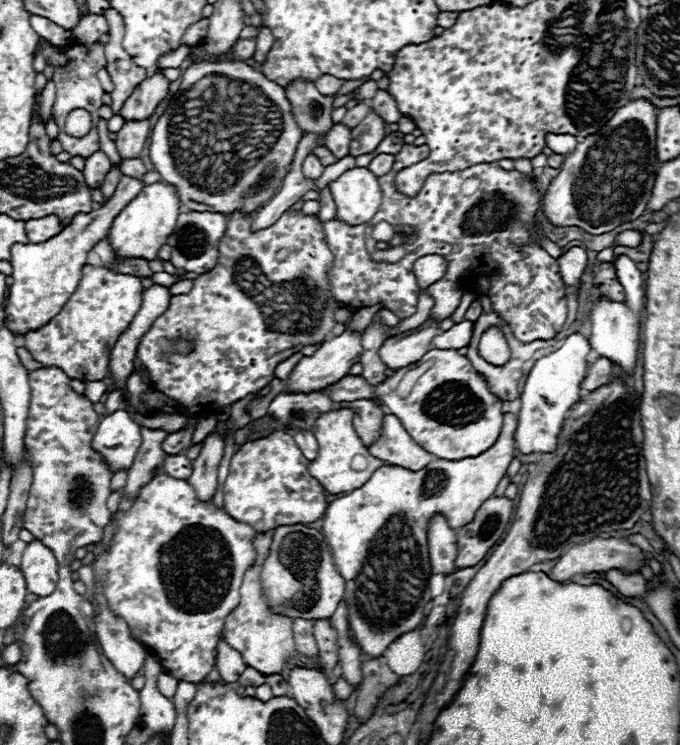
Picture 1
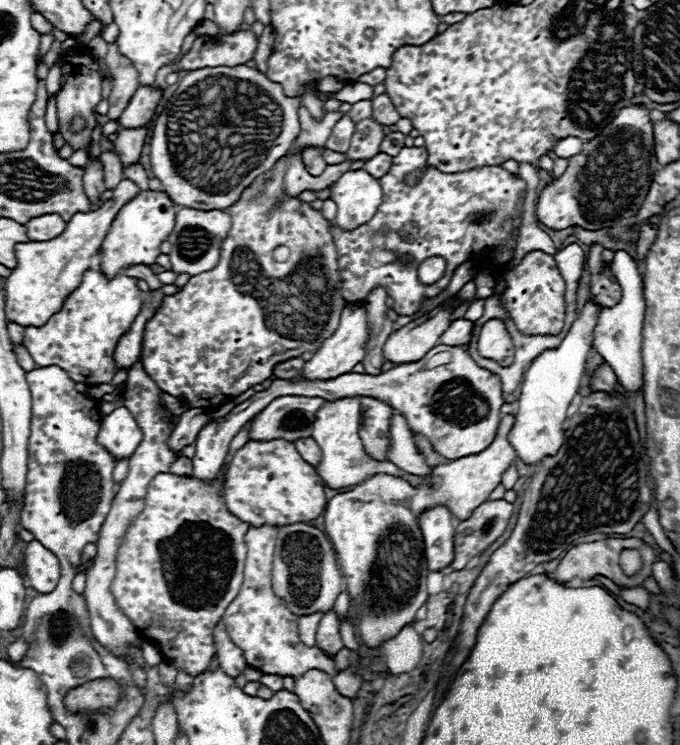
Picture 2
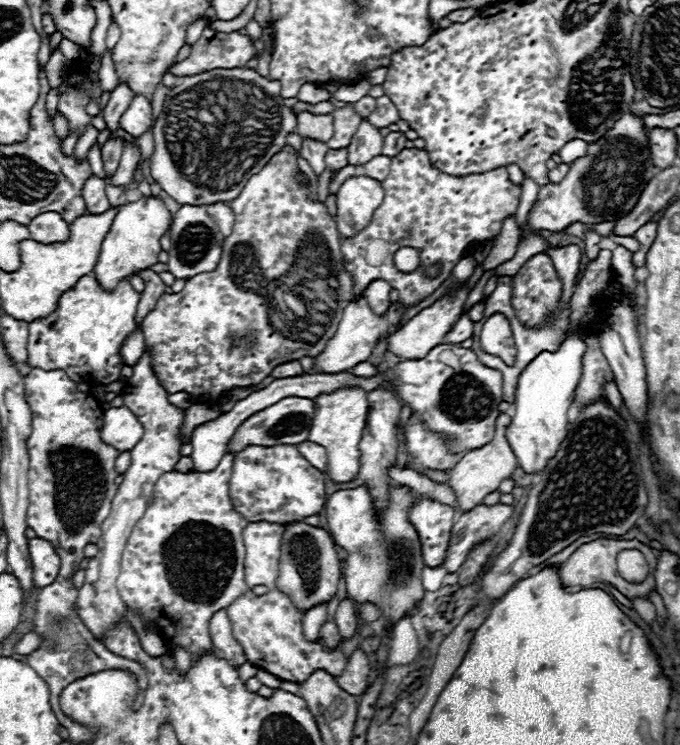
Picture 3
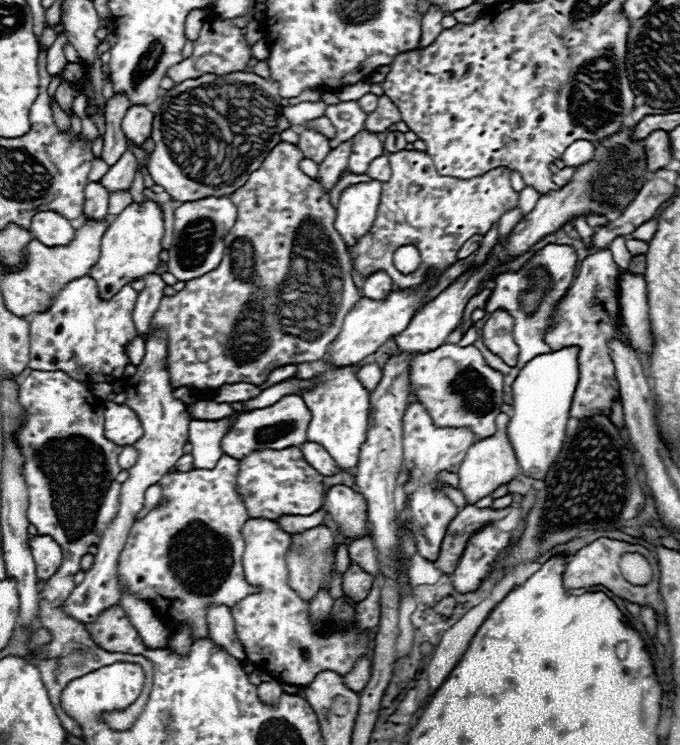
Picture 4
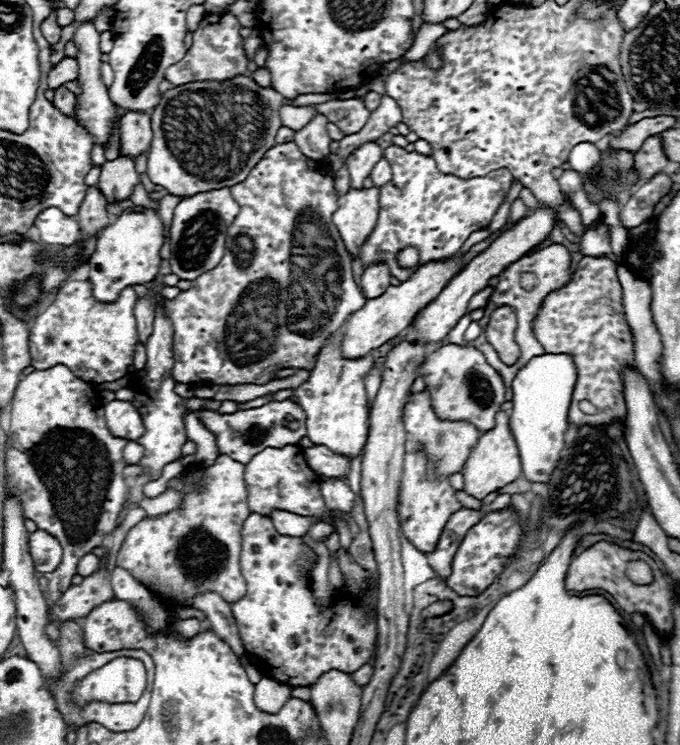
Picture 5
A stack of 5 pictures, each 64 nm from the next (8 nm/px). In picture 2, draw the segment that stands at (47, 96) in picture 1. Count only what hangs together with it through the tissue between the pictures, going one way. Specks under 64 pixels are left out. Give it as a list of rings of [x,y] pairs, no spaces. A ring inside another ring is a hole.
[[[54,64],[50,70],[48,70],[48,76],[46,76],[46,90],[48,94],[56,94],[60,90],[60,78],[62,78],[62,70],[58,64]]]

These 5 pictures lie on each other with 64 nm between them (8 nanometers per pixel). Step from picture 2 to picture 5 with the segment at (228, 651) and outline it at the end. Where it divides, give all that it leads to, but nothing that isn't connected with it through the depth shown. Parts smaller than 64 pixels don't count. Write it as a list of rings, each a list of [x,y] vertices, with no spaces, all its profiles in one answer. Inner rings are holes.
[[[204,592],[204,594],[196,594],[188,604],[206,614],[208,626],[220,638],[224,638],[238,656],[244,654],[244,646],[242,646],[242,640],[238,636],[236,620],[232,616],[232,610],[230,610],[228,602],[224,602],[216,592]]]

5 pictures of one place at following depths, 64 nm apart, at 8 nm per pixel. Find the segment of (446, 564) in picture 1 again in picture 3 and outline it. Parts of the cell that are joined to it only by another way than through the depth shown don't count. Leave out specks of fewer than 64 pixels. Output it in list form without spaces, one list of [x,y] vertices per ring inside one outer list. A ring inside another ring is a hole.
[[[420,496],[412,504],[408,520],[418,532],[422,558],[428,566],[440,566],[444,562],[454,518],[456,508],[442,504],[430,496]]]

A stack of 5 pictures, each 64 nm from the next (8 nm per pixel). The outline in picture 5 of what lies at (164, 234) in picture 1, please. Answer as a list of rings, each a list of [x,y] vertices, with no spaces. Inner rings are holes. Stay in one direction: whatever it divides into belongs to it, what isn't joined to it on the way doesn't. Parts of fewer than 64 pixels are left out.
[[[124,210],[114,224],[108,224],[98,240],[94,254],[88,260],[90,266],[90,282],[92,282],[92,296],[96,302],[114,302],[118,300],[120,292],[128,286],[148,284],[156,278],[160,268],[160,246],[164,242],[162,222],[154,210]]]

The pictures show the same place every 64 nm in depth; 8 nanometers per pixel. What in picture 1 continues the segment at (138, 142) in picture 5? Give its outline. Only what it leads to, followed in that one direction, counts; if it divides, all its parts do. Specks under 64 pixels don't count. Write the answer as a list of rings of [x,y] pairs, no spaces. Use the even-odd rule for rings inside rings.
[[[160,72],[152,78],[148,78],[148,80],[140,82],[136,86],[136,92],[132,92],[132,96],[124,102],[124,108],[120,110],[120,116],[126,122],[148,120],[154,114],[156,106],[166,98],[168,86],[170,86],[170,82]]]

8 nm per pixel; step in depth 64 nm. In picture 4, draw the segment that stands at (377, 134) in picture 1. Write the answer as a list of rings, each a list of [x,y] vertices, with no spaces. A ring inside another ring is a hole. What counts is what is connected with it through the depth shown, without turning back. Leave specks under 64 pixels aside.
[[[362,130],[360,134],[354,136],[354,146],[352,146],[352,154],[348,160],[348,170],[352,174],[366,174],[370,162],[382,154],[384,154],[384,148],[382,148],[382,142],[378,140],[378,136]]]

